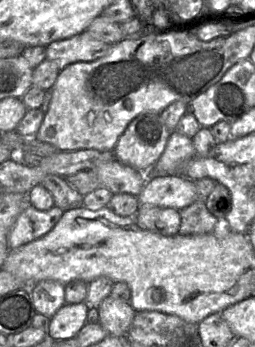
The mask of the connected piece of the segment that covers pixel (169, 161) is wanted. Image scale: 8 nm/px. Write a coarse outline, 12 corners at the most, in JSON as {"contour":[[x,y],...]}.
{"contour":[[172,131],[151,175],[179,175],[192,138]]}

